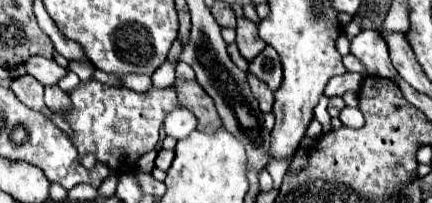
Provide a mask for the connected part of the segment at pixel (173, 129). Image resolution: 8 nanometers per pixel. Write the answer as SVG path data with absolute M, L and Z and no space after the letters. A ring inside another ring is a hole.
M175 108L173 112L167 114L165 118L165 134L171 136L173 140L183 140L187 138L197 126L197 118L187 110L187 108Z

